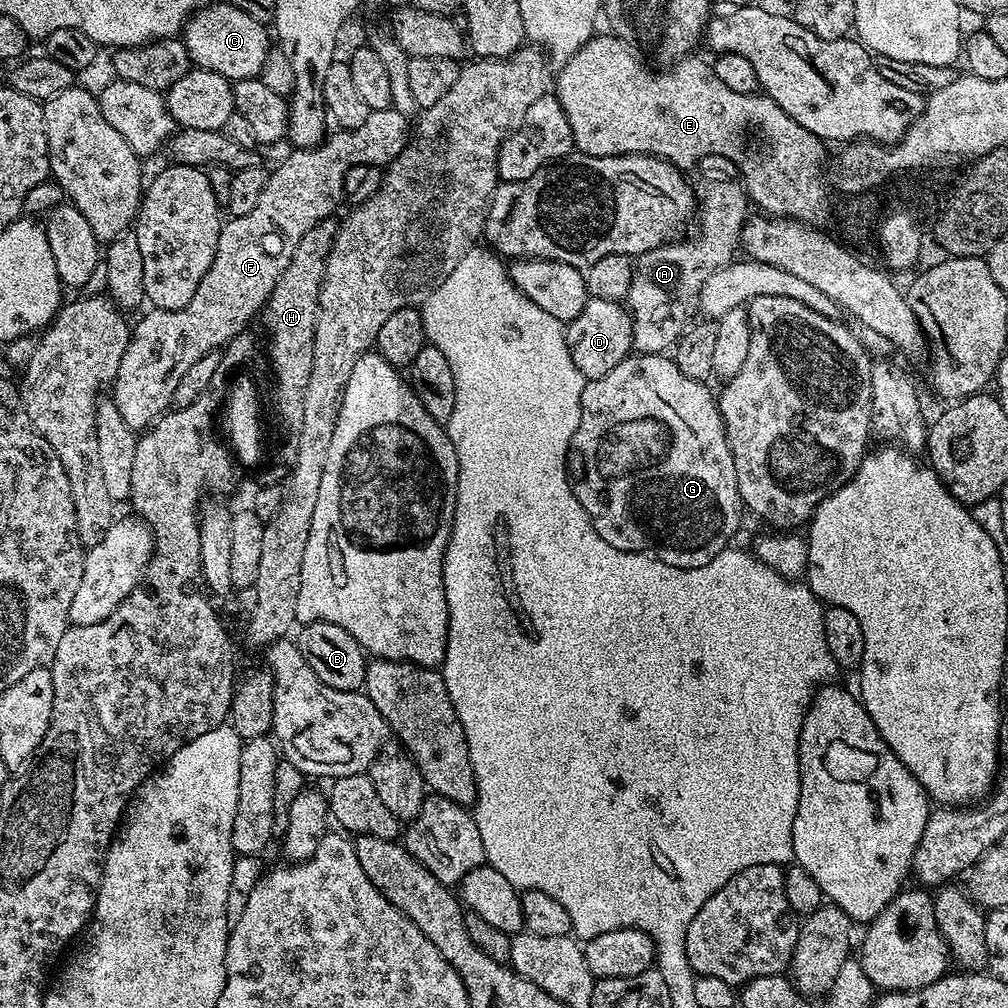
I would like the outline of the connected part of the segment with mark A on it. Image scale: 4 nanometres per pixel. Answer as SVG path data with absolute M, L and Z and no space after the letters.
M716 180L699 189L700 229L693 240L680 238L675 242L659 244L654 250L642 253L635 261L632 281L628 283L626 307L632 314L632 347L637 353L667 353L689 327L688 315L697 307L702 282L706 282L714 270L731 264L737 255L739 233L749 217L750 201L743 183L735 183Z

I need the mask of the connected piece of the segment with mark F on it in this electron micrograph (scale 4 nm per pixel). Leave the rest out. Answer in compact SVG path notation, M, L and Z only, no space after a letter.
M391 107L386 110L378 110L377 112L369 111L366 122L362 122L362 126L333 131L331 135L314 148L298 148L289 151L289 156L286 157L276 169L271 169L271 171L268 172L266 190L262 190L257 204L254 205L254 210L250 210L250 214L233 216L225 219L223 223L221 223L220 233L218 234L218 250L214 254L214 262L210 262L210 270L206 270L202 282L198 282L198 290L194 290L194 298L190 298L190 302L186 302L184 308L179 308L173 312L170 310L162 310L161 308L152 308L148 310L148 313L146 313L137 324L134 324L134 327L131 329L128 345L122 354L122 362L118 366L118 374L110 388L110 391L112 391L110 392L111 399L116 401L118 414L122 414L122 422L126 422L126 426L133 430L147 429L157 417L169 411L174 396L174 389L178 386L182 374L186 374L186 370L190 370L190 366L194 366L194 362L198 362L198 358L202 358L202 354L210 354L211 352L223 349L228 341L234 339L239 332L245 331L246 326L248 326L248 323L252 320L252 315L254 315L255 312L257 315L257 313L263 309L264 303L268 301L268 295L274 290L274 286L278 282L282 270L286 270L286 266L290 266L290 258L294 254L298 242L302 242L302 234L306 234L306 230L318 226L318 222L329 219L329 217L333 215L332 211L339 206L340 200L343 201L345 199L344 179L349 170L359 164L370 164L373 166L387 166L391 164L392 161L398 158L398 154L402 154L402 150L408 146L410 139L410 124L408 128L408 123L410 123L410 117L399 112L397 108Z

